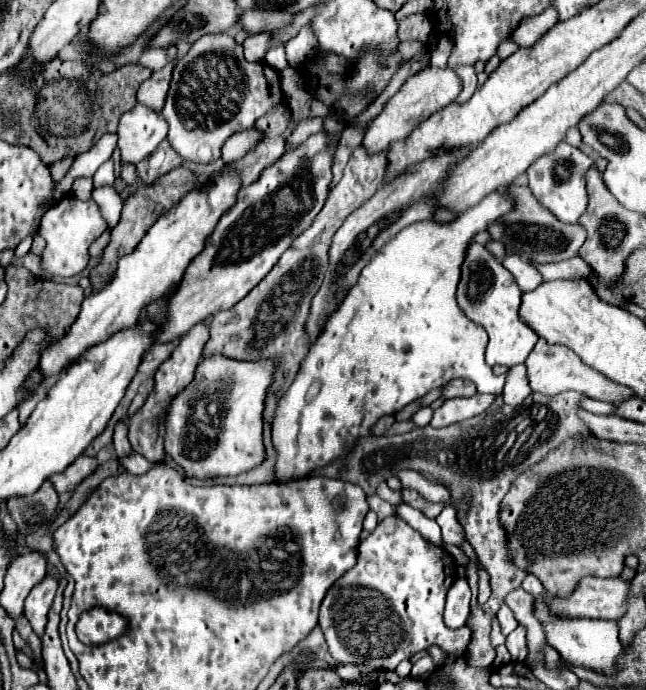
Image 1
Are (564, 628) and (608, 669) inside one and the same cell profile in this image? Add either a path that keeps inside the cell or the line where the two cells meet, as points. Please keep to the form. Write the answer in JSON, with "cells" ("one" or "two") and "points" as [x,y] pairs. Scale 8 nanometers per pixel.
{"cells":"one","points":[[578,651]]}

